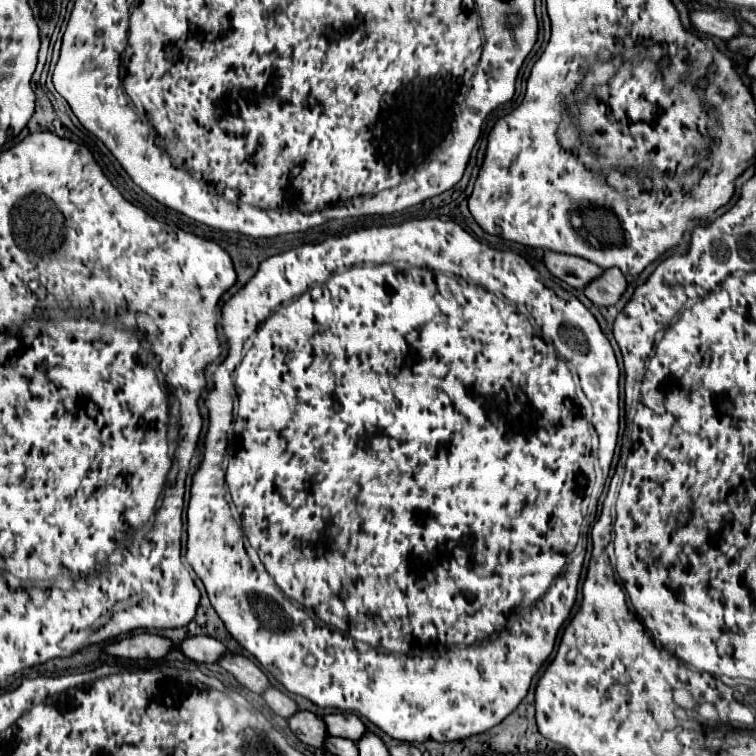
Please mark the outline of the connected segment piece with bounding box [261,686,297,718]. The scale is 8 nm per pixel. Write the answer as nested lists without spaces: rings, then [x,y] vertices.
[[[267,688],[263,694],[263,700],[265,700],[265,704],[275,712],[275,714],[279,714],[279,716],[283,716],[283,718],[289,718],[289,716],[293,716],[295,712],[297,712],[297,704],[287,696],[287,694],[283,694],[283,692],[279,692],[277,688]]]

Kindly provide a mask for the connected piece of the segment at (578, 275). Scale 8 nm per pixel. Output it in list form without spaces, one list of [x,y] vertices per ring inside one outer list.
[[[545,252],[543,262],[555,278],[567,282],[569,286],[573,286],[577,290],[585,288],[593,278],[603,274],[603,268],[599,268],[599,266],[591,264],[589,260],[583,260],[579,256],[569,256],[569,254],[559,254],[559,252]]]

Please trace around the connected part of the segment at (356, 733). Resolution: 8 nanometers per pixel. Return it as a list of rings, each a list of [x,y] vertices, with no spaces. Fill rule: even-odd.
[[[327,714],[323,716],[323,720],[327,726],[327,734],[331,736],[341,736],[357,742],[365,732],[365,724],[355,714]]]

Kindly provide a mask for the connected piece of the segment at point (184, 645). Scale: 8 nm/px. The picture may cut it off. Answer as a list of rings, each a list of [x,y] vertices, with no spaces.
[[[187,636],[179,646],[177,646],[187,658],[195,662],[217,662],[227,650],[227,646],[211,636]]]

